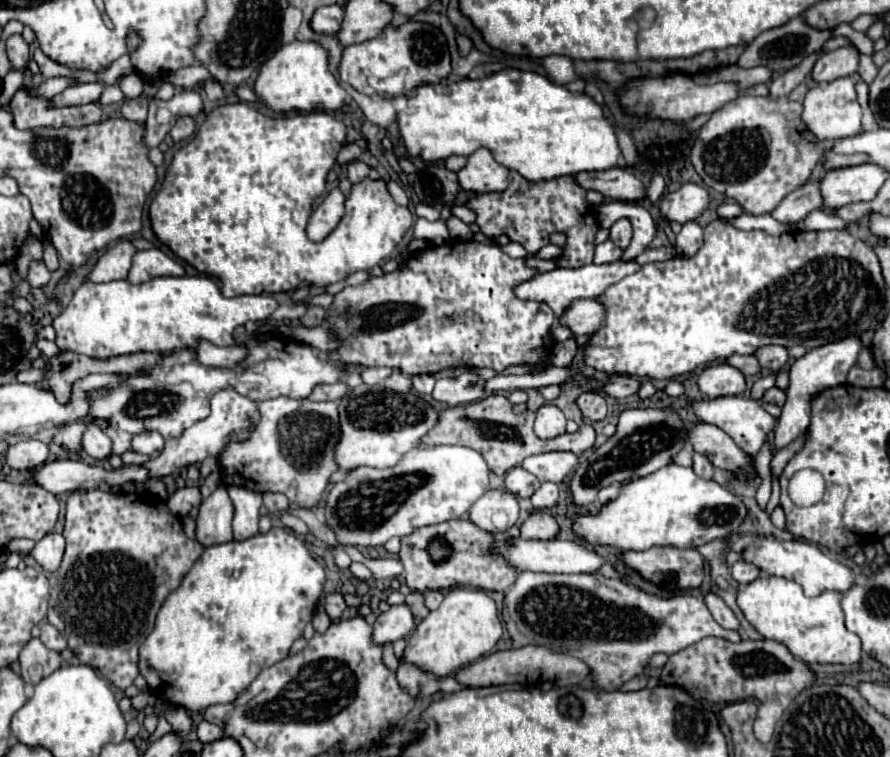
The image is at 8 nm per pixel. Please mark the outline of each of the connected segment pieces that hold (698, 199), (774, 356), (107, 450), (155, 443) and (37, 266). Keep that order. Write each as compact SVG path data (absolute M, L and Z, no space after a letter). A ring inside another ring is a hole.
M684 184L676 192L668 192L660 200L660 210L668 220L678 224L686 224L690 220L698 220L704 210L710 206L710 194L706 188L698 184Z
M764 346L756 352L756 358L760 360L762 368L778 372L788 362L788 350L784 346Z
M88 424L82 438L84 438L84 450L88 456L102 460L102 458L108 458L112 454L110 438L96 424Z
M154 432L134 434L134 438L130 442L130 450L138 452L138 454L154 454L156 450L162 450L162 448L164 448L164 438Z
M32 262L30 270L28 270L28 284L32 288L42 288L48 284L48 280L50 280L50 272L44 266L44 262Z

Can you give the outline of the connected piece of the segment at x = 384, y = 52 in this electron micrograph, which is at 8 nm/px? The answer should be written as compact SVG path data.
M404 22L402 26L398 26L398 30L394 26L386 26L386 30L378 34L378 38L344 48L340 78L362 94L376 94L376 90L368 84L364 70L370 70L376 78L386 78L400 70L406 70L406 92L412 92L418 84L442 82L450 74L450 52L446 38L436 26L424 22Z

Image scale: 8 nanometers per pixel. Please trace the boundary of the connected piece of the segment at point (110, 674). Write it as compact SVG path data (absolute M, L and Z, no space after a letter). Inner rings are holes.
M86 490L72 492L66 500L64 516L66 554L60 568L50 576L50 608L48 622L54 624L66 638L74 656L92 668L98 668L116 688L126 690L138 672L138 648L150 634L150 606L152 626L156 612L166 596L174 592L190 566L200 558L202 546L190 540L182 530L180 516L172 514L164 500L152 494L136 492L102 492Z

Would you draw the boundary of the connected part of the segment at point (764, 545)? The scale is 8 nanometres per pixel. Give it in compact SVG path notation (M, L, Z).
M760 538L752 544L748 544L742 550L742 558L758 570L772 574L772 576L784 576L788 580L794 580L802 586L806 596L818 596L824 590L838 590L846 592L854 582L852 582L852 572L846 564L828 558L816 544L806 542L806 540L774 540L774 538Z

